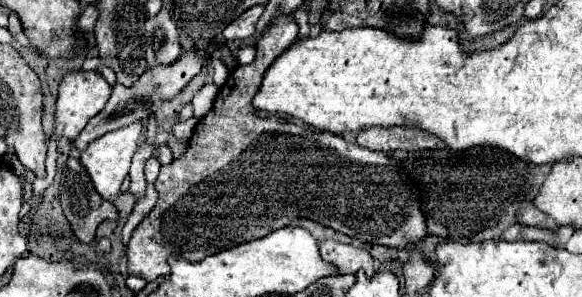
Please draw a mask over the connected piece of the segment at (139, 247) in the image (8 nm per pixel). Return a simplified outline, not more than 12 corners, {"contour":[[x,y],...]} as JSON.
{"contour":[[278,17],[162,165],[128,273],[170,275],[308,217],[426,239],[402,161],[260,119]]}

